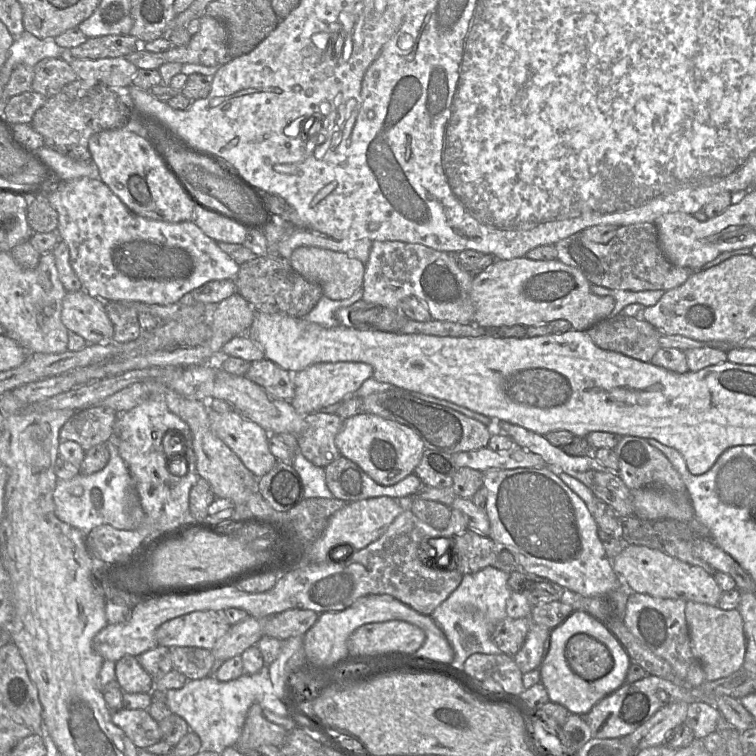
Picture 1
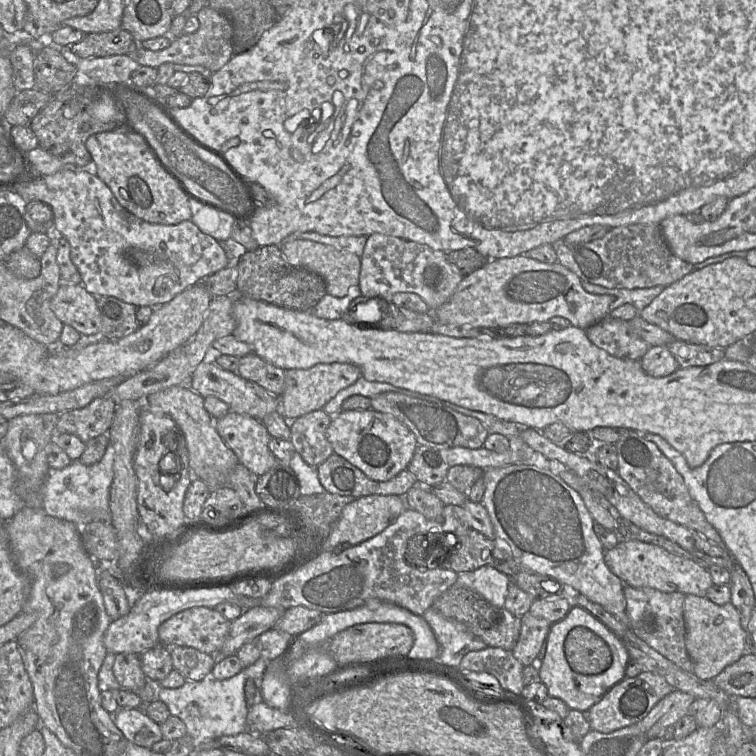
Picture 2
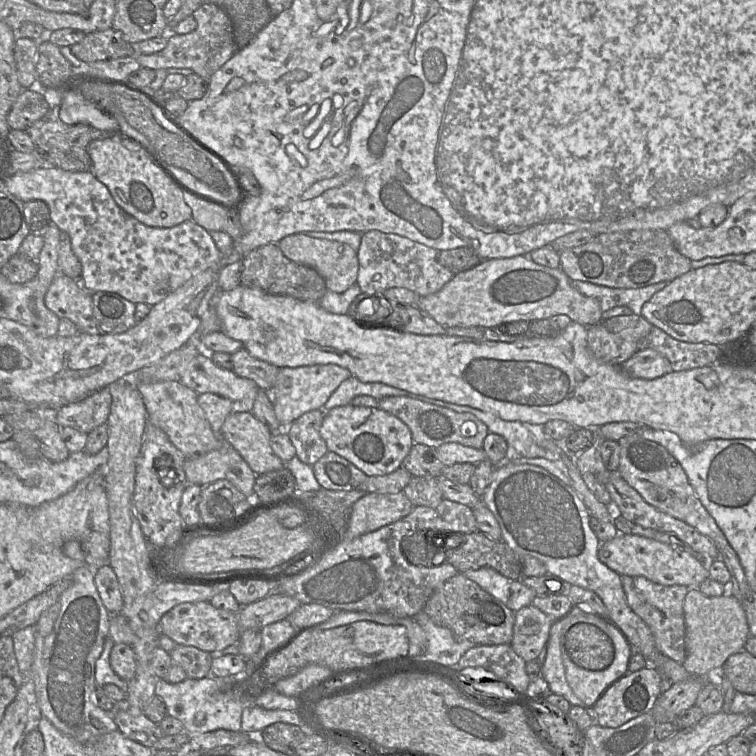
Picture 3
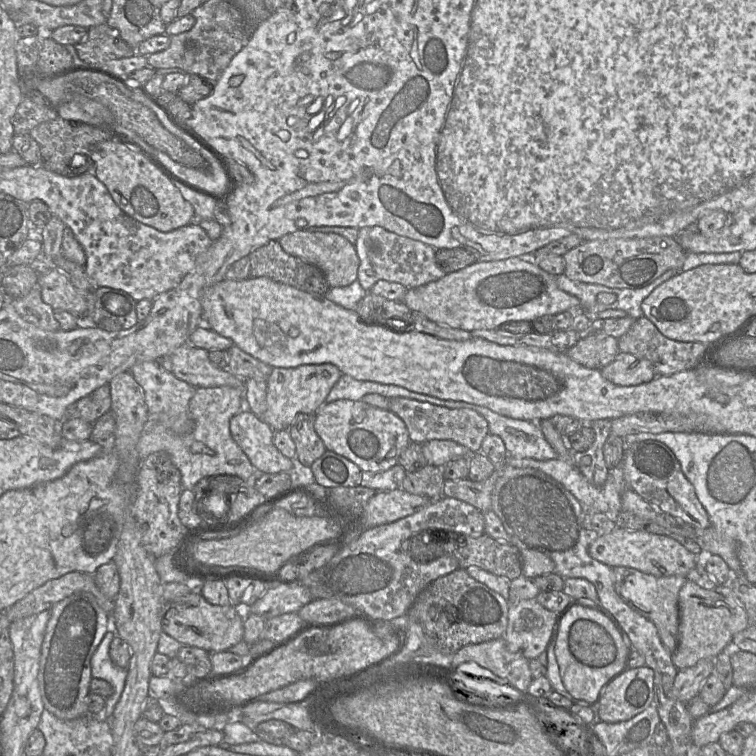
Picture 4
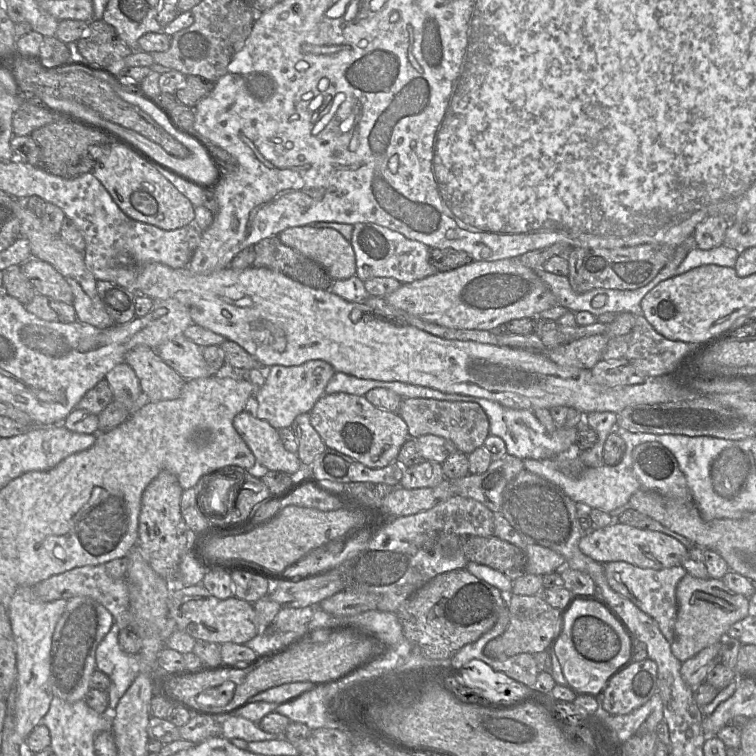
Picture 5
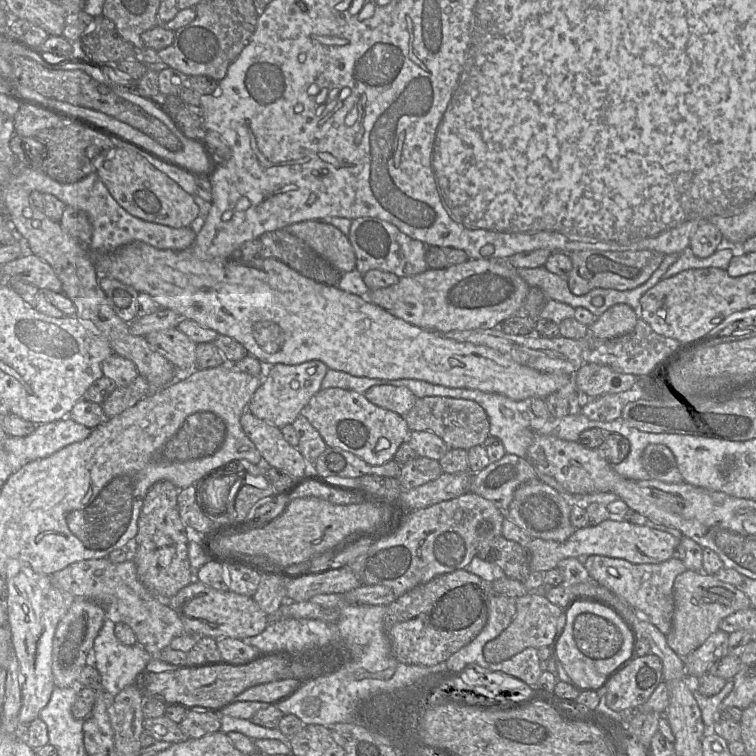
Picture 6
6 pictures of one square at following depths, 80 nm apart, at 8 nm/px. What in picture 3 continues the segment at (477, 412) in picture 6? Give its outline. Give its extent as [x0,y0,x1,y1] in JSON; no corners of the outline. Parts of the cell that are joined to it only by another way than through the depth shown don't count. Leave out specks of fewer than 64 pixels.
[378,396,489,449]

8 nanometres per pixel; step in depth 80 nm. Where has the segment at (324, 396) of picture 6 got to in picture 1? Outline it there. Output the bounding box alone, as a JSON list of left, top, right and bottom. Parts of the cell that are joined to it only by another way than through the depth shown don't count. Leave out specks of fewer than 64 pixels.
[335,413,425,486]

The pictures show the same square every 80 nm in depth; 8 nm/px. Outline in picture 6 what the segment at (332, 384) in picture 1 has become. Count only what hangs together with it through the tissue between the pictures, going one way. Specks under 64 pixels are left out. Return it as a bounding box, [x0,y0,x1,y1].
[247,360,328,428]

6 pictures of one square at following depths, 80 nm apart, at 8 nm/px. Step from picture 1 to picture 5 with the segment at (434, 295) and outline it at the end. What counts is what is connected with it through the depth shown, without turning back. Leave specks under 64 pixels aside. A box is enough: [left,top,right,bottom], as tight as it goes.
[351,223,436,284]

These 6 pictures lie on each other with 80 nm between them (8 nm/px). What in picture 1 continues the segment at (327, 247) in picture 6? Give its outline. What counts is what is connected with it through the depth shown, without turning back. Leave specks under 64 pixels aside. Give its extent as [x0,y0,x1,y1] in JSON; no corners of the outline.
[289,246,365,300]

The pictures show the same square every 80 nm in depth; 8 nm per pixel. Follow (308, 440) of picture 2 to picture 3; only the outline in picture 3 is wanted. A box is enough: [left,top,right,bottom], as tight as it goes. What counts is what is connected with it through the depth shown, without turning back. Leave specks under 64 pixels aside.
[283,410,328,466]

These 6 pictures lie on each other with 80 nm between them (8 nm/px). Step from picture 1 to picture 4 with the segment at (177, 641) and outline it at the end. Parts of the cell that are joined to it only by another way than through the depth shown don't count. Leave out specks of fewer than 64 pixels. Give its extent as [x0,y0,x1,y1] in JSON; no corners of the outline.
[160,590,243,652]

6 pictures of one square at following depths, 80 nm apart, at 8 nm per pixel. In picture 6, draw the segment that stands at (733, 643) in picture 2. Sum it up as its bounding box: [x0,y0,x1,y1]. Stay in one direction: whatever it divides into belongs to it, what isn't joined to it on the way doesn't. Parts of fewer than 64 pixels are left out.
[666,570,751,658]

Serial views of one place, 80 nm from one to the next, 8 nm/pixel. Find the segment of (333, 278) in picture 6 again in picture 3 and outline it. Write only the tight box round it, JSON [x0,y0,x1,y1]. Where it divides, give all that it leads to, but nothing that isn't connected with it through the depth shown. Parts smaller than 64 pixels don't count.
[241,243,328,302]

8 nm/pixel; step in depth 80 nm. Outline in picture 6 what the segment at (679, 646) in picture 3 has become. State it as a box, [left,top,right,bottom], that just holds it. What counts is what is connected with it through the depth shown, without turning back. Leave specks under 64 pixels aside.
[582,555,687,636]

